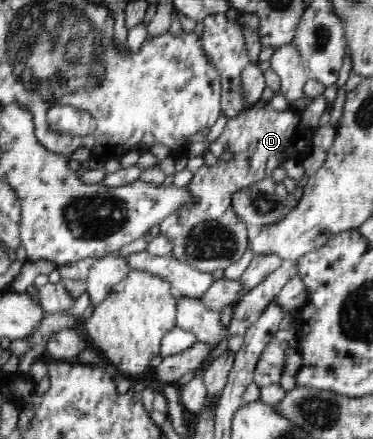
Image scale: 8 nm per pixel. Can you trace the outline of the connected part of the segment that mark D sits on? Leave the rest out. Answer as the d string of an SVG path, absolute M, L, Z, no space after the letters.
M268 103L263 108L259 109L259 107L255 107L255 109L251 109L251 107L245 109L243 112L239 113L237 117L233 117L233 119L227 120L223 132L218 137L217 141L223 145L224 151L230 151L233 153L233 158L230 159L226 164L218 163L214 165L214 167L201 167L197 172L194 172L194 178L189 185L186 186L186 189L189 189L193 196L195 196L195 203L191 205L187 205L187 207L179 208L177 211L174 211L171 215L168 215L163 221L160 223L160 234L163 236L167 236L167 239L170 239L170 244L172 245L172 256L176 257L179 261L183 263L187 263L198 270L213 273L213 271L217 271L217 269L227 269L231 263L235 263L238 259L241 259L241 256L245 253L245 250L248 248L247 242L247 228L245 226L244 221L235 213L235 210L232 208L231 203L231 194L236 193L240 190L247 189L251 185L254 185L257 181L266 179L266 177L271 177L275 168L279 166L283 167L285 161L292 161L292 159L296 159L296 161L301 162L303 159L309 155L312 151L312 145L314 140L314 128L311 128L306 124L305 121L302 120L301 113L295 110L295 108L290 108L285 111L277 111L273 109Z

